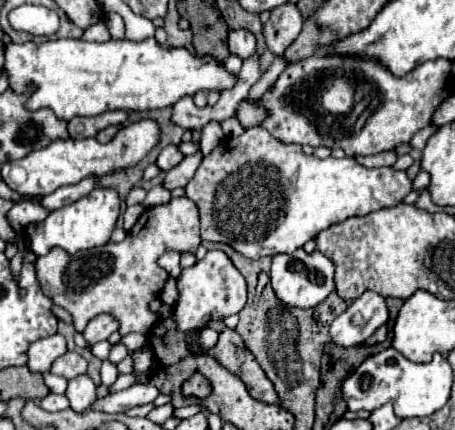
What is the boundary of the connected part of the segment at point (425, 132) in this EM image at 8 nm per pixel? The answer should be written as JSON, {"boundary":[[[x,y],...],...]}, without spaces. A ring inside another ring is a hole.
{"boundary":[[[430,124],[430,126],[426,126],[426,128],[422,128],[422,130],[418,130],[416,134],[414,134],[414,138],[412,138],[412,148],[414,148],[414,152],[412,152],[412,156],[416,158],[416,156],[420,156],[420,152],[422,152],[422,148],[426,146],[426,140],[434,134],[434,132],[438,132],[438,126],[434,126],[434,124]]]}

